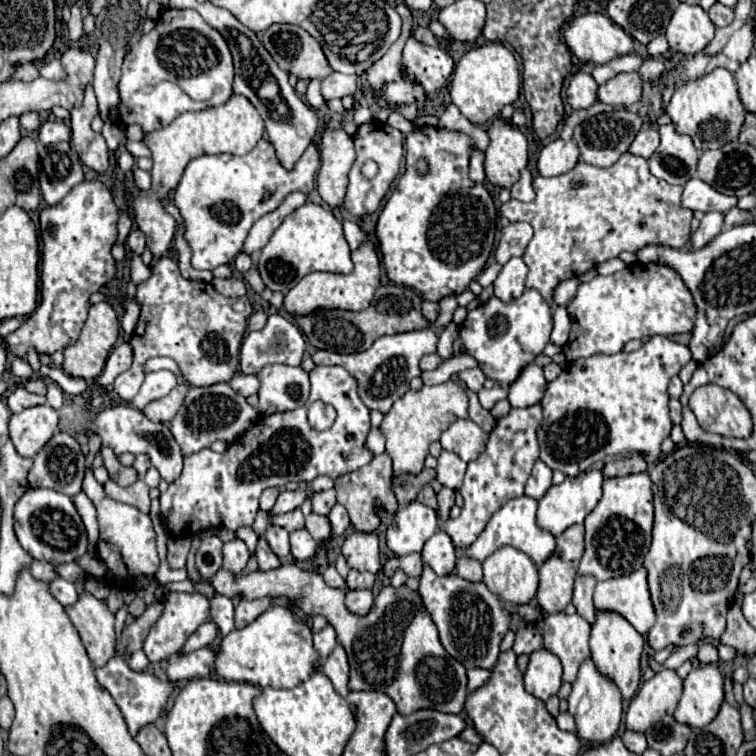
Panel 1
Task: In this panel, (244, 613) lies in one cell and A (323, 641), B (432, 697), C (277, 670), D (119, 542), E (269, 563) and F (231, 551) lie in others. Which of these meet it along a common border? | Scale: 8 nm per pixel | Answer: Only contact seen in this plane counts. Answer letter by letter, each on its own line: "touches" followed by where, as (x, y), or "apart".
A: apart
B: touches (259, 597)
C: touches (255, 619)
D: apart
E: apart
F: apart

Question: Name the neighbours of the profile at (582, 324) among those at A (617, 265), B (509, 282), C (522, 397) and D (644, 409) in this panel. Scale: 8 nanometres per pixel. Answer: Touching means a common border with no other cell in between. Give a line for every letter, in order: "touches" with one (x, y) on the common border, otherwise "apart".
A: touches (612, 273)
B: apart
C: apart
D: touches (594, 354)

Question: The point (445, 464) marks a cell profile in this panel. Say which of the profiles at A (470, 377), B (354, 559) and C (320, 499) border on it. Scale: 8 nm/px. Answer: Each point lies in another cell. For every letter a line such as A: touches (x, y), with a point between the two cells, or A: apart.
A: apart
B: apart
C: apart

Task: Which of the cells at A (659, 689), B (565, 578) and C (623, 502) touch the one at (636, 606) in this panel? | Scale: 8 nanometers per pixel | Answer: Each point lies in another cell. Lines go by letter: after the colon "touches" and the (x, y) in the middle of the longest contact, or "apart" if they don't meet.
A: apart
B: apart
C: touches (621, 575)

